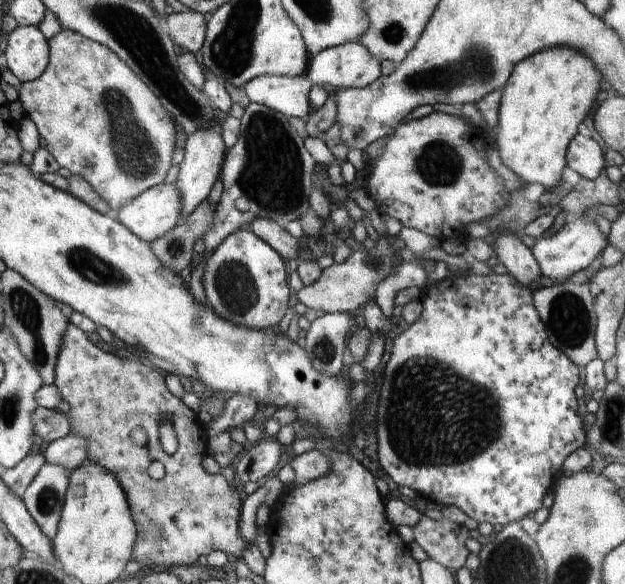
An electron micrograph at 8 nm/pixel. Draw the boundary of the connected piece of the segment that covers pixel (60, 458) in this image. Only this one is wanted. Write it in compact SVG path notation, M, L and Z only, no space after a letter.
M69 434L50 442L45 449L47 462L62 465L69 473L83 465L88 457L88 441L79 434Z

